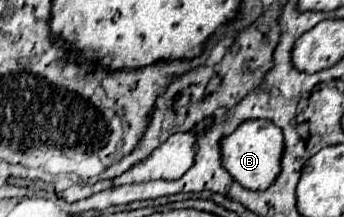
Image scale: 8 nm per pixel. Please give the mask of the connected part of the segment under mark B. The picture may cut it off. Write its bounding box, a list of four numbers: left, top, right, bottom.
[221,119,285,191]

